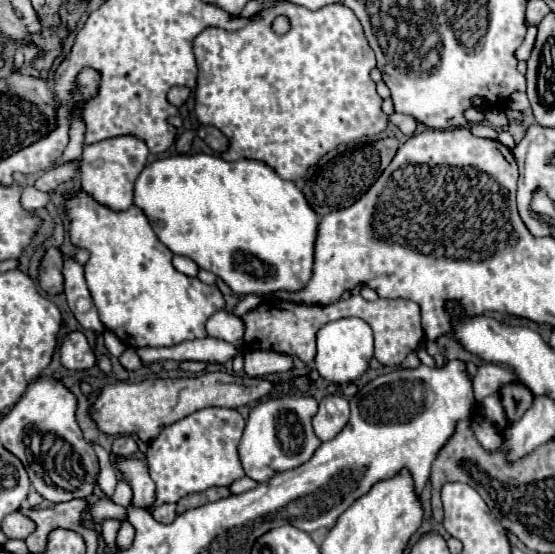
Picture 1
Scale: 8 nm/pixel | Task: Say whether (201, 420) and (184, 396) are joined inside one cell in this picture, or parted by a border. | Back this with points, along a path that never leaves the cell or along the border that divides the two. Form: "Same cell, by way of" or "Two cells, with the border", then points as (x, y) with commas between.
Two cells, with the border (161, 432), (168, 425), (173, 425), (176, 421), (180, 421), (180, 419), (184, 419), (184, 417), (188, 417), (188, 415), (208, 407), (237, 409)

